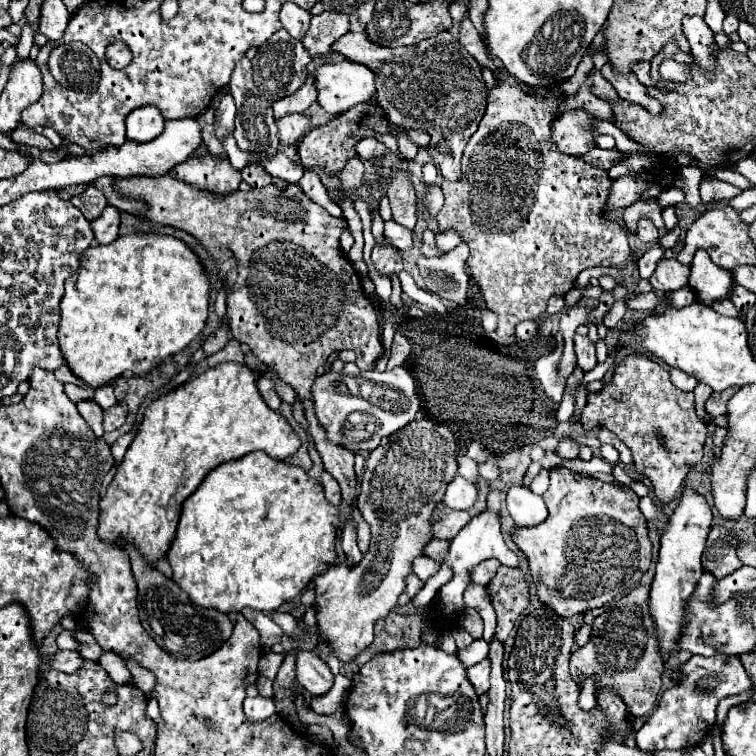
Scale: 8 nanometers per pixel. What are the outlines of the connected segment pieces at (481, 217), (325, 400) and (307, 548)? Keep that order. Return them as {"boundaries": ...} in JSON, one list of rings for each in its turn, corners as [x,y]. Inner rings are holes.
{"boundaries":[[[[505,68],[495,72],[495,80],[497,80],[497,84],[489,90],[489,96],[487,96],[485,116],[483,116],[477,132],[469,138],[469,142],[467,142],[467,146],[463,150],[463,160],[461,160],[463,176],[457,182],[443,180],[443,184],[441,184],[443,196],[445,196],[445,204],[439,210],[439,214],[437,214],[437,222],[439,222],[439,230],[455,228],[463,236],[463,240],[469,244],[469,248],[471,248],[471,256],[467,260],[469,276],[481,286],[481,292],[483,292],[487,308],[497,312],[497,316],[499,316],[497,334],[503,338],[503,336],[513,336],[515,334],[515,326],[519,322],[523,322],[523,320],[537,320],[545,312],[549,298],[553,294],[567,294],[569,288],[573,286],[575,278],[585,268],[591,268],[591,266],[621,266],[623,262],[629,260],[631,248],[629,248],[629,232],[627,232],[627,228],[623,224],[603,216],[603,208],[607,204],[607,196],[609,196],[609,190],[611,190],[611,178],[609,178],[607,170],[595,168],[595,166],[587,164],[585,160],[581,160],[577,156],[567,156],[567,154],[559,152],[555,148],[553,140],[551,140],[551,122],[557,118],[557,108],[565,100],[565,98],[561,98],[563,96],[561,84],[553,84],[553,86],[547,86],[547,88],[531,88],[527,92],[525,84],[515,80],[515,76],[511,76]]],[[[347,364],[341,372],[325,372],[323,376],[317,376],[313,388],[313,400],[315,400],[315,412],[319,422],[327,428],[329,440],[337,444],[345,444],[345,448],[353,452],[371,452],[379,446],[379,440],[383,436],[391,436],[405,424],[413,422],[417,412],[421,410],[421,400],[417,396],[417,382],[409,374],[407,368],[393,368],[385,372],[377,370],[361,370],[357,364]],[[351,412],[367,412],[373,416],[371,434],[359,434],[355,440],[345,436],[345,422]]],[[[251,452],[243,458],[237,458],[237,460],[231,460],[231,462],[225,462],[221,466],[217,466],[213,472],[207,474],[207,478],[201,482],[201,486],[183,502],[181,520],[179,520],[179,526],[177,526],[175,540],[171,542],[171,546],[167,550],[167,560],[169,560],[171,570],[173,570],[173,582],[179,584],[183,588],[183,592],[189,594],[193,604],[215,608],[223,614],[241,612],[245,608],[269,614],[269,612],[275,612],[283,602],[289,602],[295,596],[299,596],[305,590],[305,586],[311,582],[313,576],[325,572],[331,564],[335,564],[337,530],[339,530],[339,508],[325,500],[323,488],[313,478],[309,478],[305,470],[301,470],[297,466],[289,466],[281,460],[273,460],[265,452]]]]}

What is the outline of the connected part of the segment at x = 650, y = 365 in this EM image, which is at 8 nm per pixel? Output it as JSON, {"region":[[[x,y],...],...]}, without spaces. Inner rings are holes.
{"region":[[[641,352],[625,356],[603,390],[589,392],[581,424],[585,430],[607,428],[617,434],[631,448],[637,472],[651,480],[659,502],[669,502],[677,494],[687,472],[701,462],[703,444],[709,436],[707,424],[695,414],[693,392],[675,388],[667,368]],[[661,438],[667,440],[663,446]]]}

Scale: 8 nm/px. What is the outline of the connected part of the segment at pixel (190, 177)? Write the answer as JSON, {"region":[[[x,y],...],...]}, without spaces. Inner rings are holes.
{"region":[[[211,152],[191,154],[185,162],[177,164],[169,174],[199,190],[213,192],[219,196],[237,190],[241,182],[241,170],[235,170],[227,156],[219,158]]]}

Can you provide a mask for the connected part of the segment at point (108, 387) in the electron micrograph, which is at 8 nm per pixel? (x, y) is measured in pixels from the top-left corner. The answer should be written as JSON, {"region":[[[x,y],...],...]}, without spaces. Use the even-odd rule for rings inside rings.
{"region":[[[103,384],[103,388],[97,388],[95,390],[95,402],[101,406],[101,408],[109,408],[117,402],[115,398],[115,392],[113,392],[113,384]]]}

